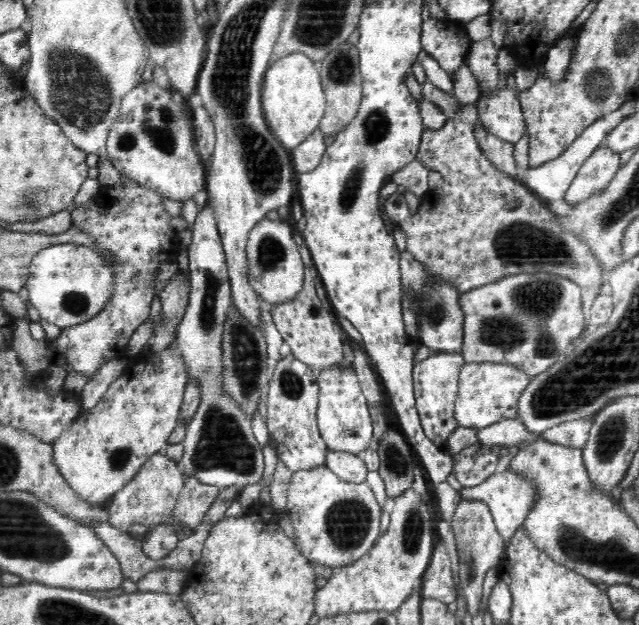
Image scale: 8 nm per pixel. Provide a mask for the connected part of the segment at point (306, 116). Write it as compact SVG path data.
M300 52L272 61L263 83L263 109L268 128L285 148L298 147L319 129L327 107L327 97L314 60Z

